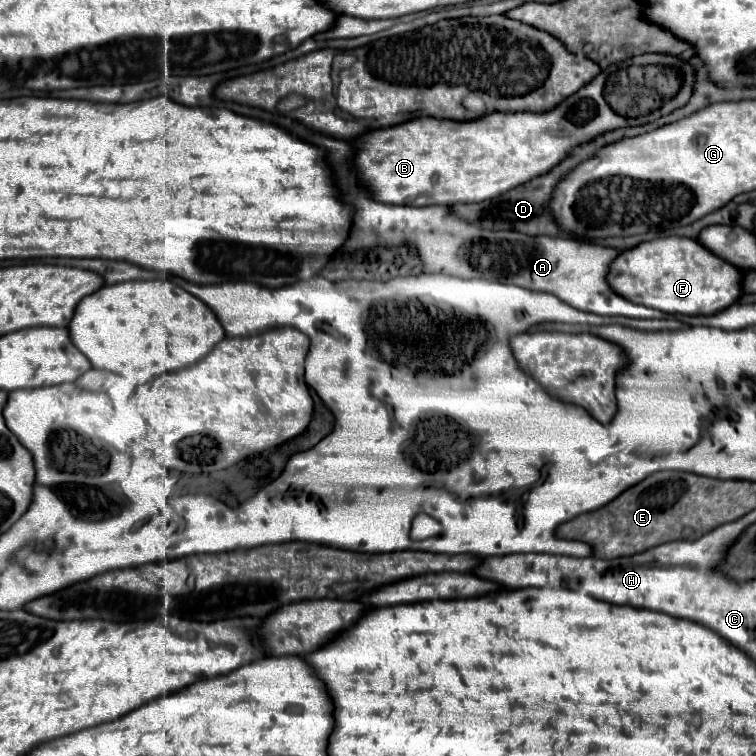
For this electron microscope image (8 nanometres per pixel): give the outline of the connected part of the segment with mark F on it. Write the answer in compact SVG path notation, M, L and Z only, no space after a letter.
M679 236L655 238L625 250L611 262L607 276L611 290L635 304L689 316L707 316L731 306L739 298L741 284L741 270L711 254L695 238Z

